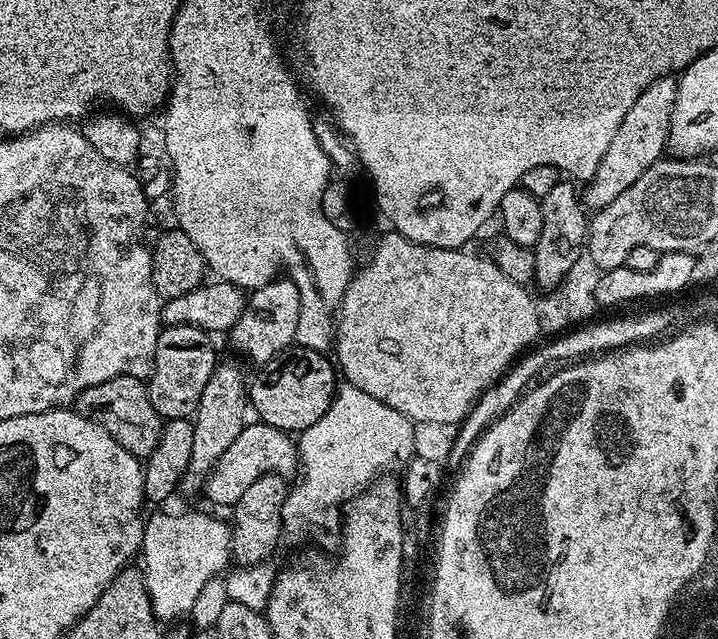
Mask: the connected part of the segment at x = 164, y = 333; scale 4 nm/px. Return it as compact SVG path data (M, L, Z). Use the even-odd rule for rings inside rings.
M169 324L161 327L158 346L154 350L152 375L147 377L146 383L150 402L165 421L195 417L198 398L202 398L202 389L210 382L210 374L214 374L218 363L212 340L209 333L194 326Z

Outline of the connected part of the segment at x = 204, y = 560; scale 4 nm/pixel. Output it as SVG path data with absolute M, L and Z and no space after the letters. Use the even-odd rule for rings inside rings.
M156 510L156 512L147 517L144 522L144 533L142 534L142 542L140 543L139 555L144 556L144 566L142 565L142 573L144 577L145 588L148 591L150 602L152 603L153 613L160 622L165 622L165 620L172 620L168 622L176 622L179 616L184 616L196 603L200 600L200 595L204 592L204 587L227 566L228 560L233 559L232 554L232 530L227 519L219 520L216 516L211 516L208 512L160 512L164 510Z

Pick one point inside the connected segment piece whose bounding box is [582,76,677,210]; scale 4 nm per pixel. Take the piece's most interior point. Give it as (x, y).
(642, 140)

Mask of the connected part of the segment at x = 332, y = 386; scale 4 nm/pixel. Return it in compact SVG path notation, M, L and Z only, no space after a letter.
M293 346L281 352L276 359L259 369L256 377L251 377L248 399L253 413L261 421L289 434L305 432L326 410L330 410L338 387L338 368L325 353L309 348Z

